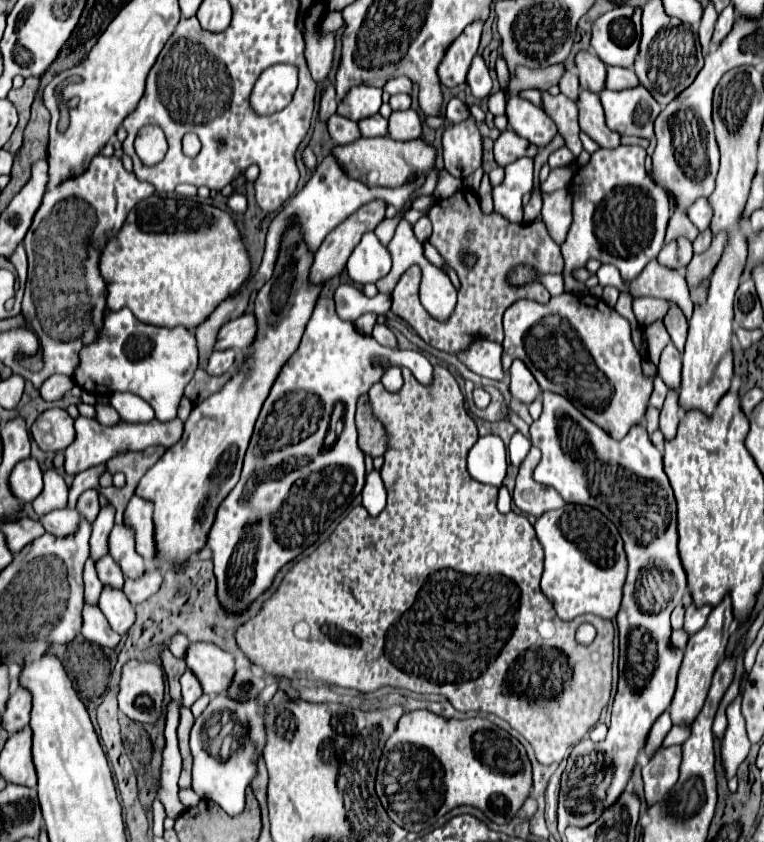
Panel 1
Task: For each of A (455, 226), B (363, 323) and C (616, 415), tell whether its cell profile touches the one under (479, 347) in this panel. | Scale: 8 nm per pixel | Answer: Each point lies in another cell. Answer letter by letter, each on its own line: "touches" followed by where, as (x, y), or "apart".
A: touches (476, 338)
B: apart
C: touches (501, 357)

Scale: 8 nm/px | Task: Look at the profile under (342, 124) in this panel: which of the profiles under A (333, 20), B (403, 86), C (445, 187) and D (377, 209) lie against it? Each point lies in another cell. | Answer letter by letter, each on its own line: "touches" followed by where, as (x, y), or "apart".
A: apart
B: apart
C: apart
D: apart

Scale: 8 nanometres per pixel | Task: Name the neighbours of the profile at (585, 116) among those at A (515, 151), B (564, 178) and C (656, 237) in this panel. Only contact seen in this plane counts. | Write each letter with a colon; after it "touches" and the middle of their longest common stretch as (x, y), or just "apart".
A: apart
B: apart
C: touches (609, 148)

